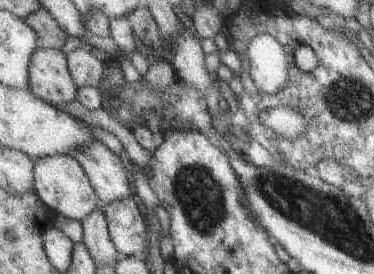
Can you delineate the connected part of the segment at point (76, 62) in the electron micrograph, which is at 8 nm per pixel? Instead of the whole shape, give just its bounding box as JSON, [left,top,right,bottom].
[66,47,106,86]

